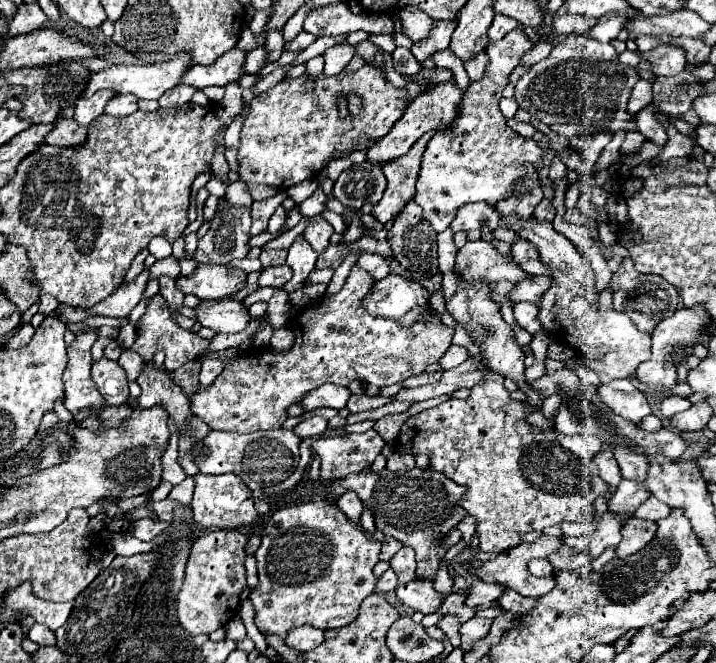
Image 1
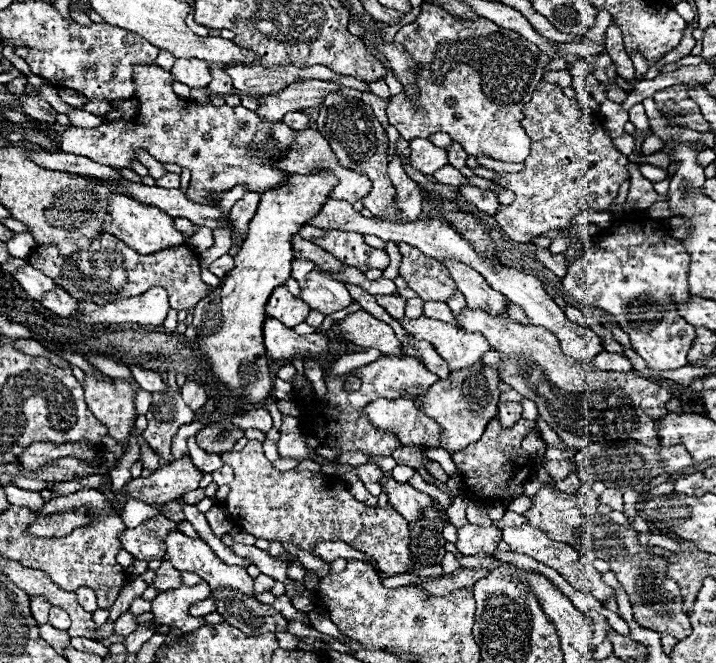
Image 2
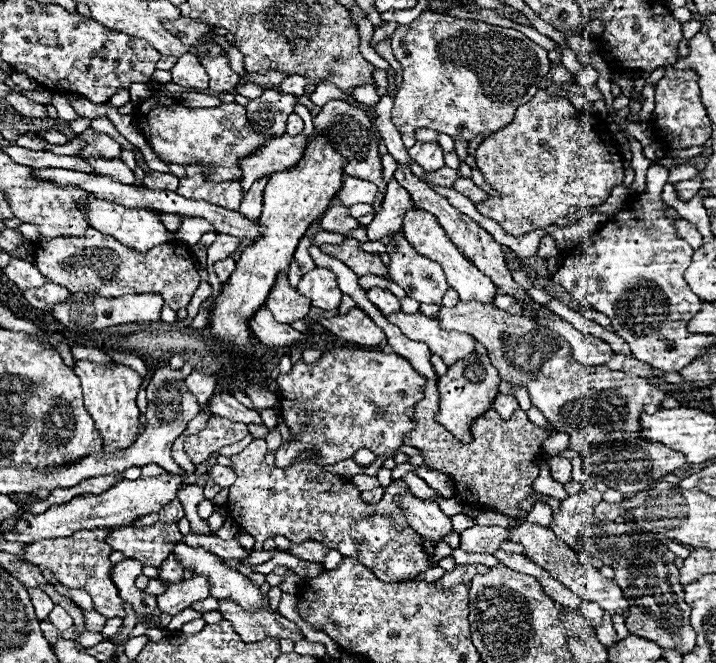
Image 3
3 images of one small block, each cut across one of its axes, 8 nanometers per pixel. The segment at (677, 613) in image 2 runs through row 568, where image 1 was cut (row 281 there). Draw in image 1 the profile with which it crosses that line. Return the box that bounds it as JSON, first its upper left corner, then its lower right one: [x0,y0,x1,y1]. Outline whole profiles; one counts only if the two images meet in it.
[610,262,678,334]

